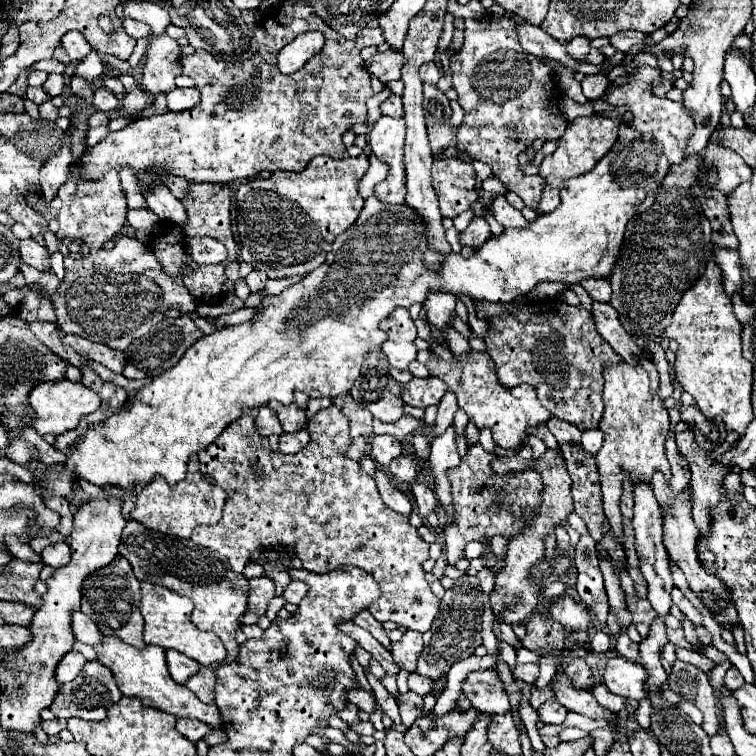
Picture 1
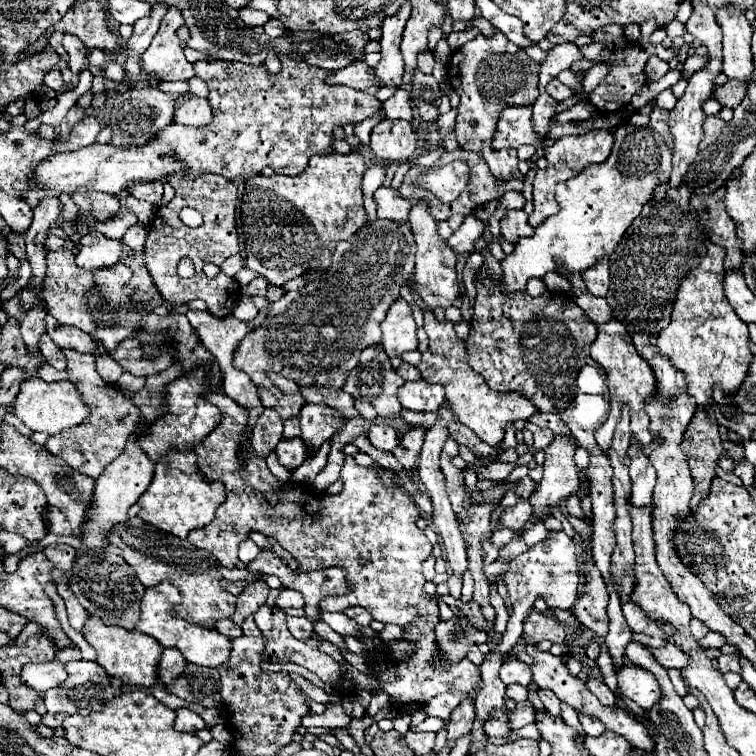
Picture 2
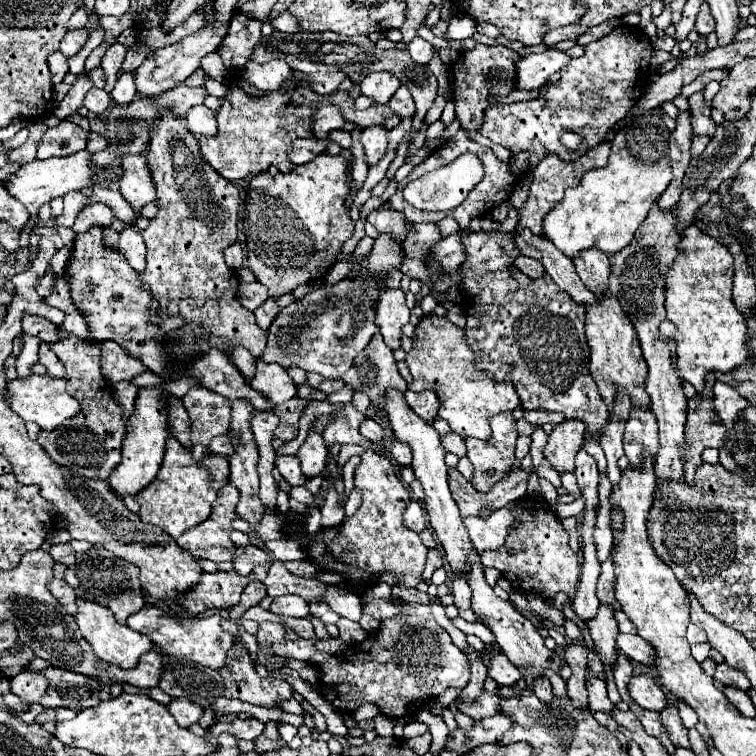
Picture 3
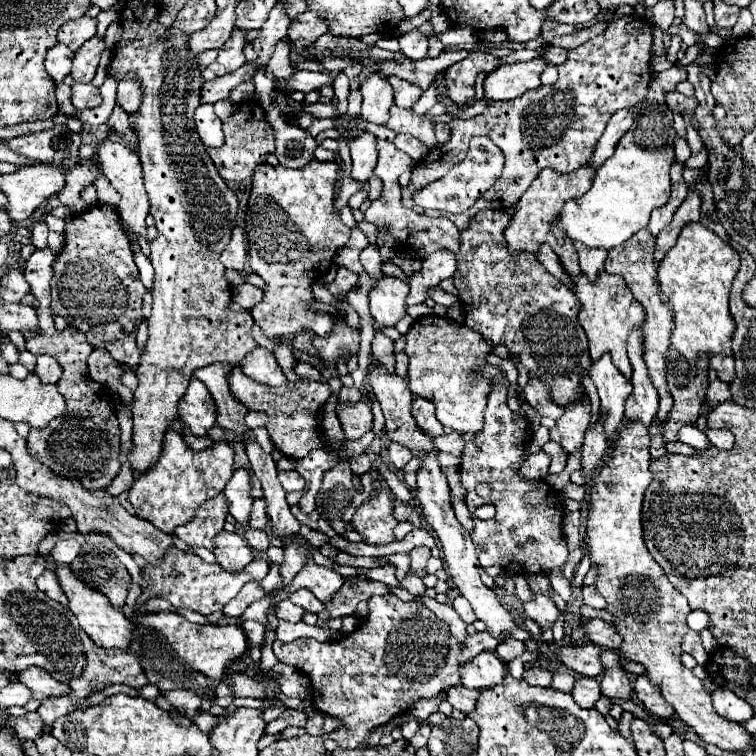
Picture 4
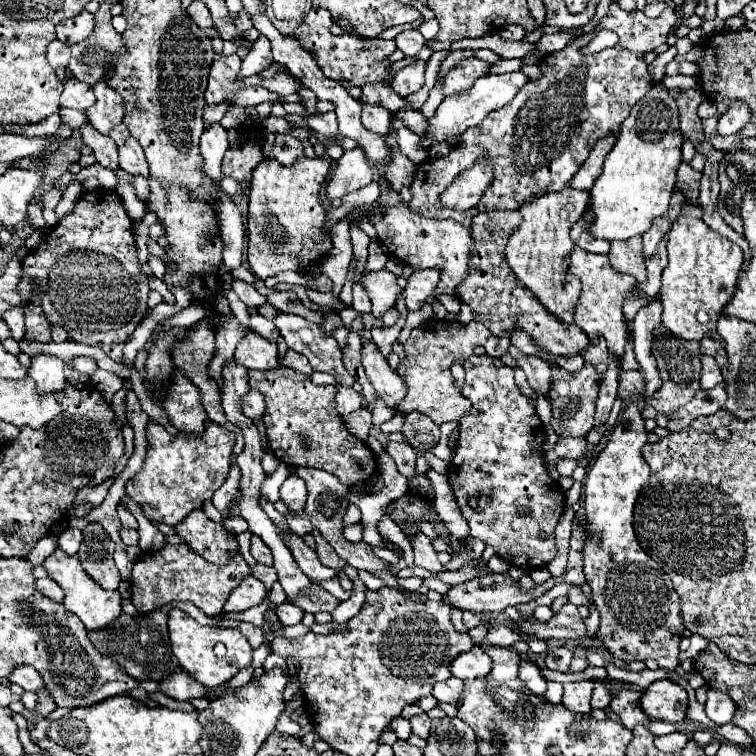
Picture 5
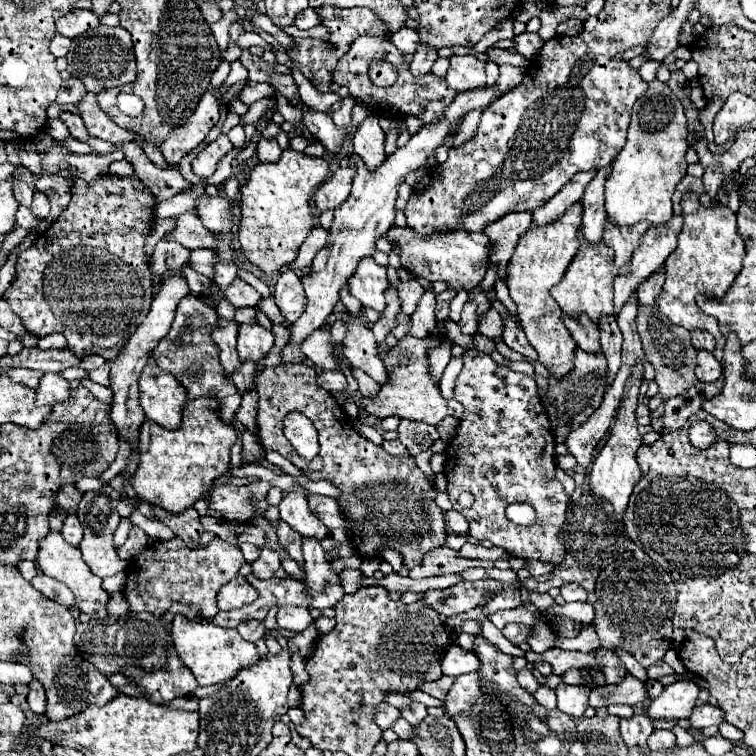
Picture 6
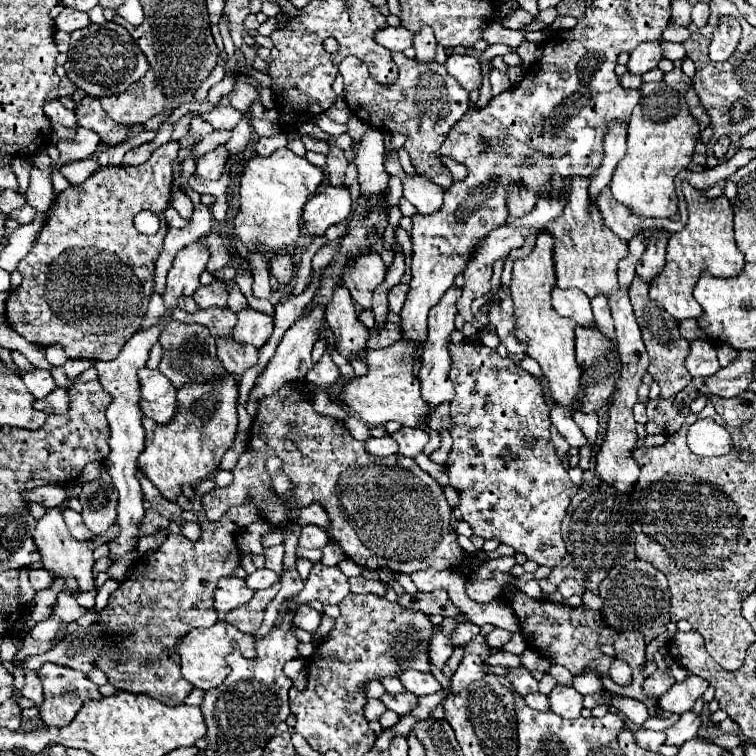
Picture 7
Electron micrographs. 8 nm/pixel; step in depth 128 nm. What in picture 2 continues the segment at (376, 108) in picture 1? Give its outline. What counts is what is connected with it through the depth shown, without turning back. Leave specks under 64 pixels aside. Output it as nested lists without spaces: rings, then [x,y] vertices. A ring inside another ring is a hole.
[[[378,110],[372,118],[368,118],[368,120],[364,120],[364,122],[360,122],[360,124],[354,126],[354,134],[362,140],[362,144],[368,144],[368,142],[370,142],[370,132],[372,132],[372,128],[374,128],[380,120],[384,120],[384,112],[382,112],[382,110]]]

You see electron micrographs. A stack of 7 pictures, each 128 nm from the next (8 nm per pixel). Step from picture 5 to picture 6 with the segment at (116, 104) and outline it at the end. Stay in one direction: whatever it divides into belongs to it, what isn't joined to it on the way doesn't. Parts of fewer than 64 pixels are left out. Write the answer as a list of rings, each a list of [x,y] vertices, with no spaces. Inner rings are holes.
[[[86,94],[86,98],[78,104],[78,110],[80,110],[80,116],[82,116],[88,132],[92,132],[92,136],[108,140],[112,144],[120,144],[124,140],[134,138],[134,134],[122,130],[120,126],[116,126],[112,122],[112,118],[100,108],[96,94]]]

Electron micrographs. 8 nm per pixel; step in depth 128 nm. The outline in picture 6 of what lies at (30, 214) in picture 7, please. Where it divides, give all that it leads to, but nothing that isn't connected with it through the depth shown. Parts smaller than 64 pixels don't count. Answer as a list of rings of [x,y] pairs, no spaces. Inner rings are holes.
[[[36,190],[36,192],[34,192],[34,204],[32,204],[30,208],[32,208],[32,214],[34,214],[34,216],[46,218],[48,212],[50,212],[50,200],[48,200],[48,196],[46,196],[44,192]]]

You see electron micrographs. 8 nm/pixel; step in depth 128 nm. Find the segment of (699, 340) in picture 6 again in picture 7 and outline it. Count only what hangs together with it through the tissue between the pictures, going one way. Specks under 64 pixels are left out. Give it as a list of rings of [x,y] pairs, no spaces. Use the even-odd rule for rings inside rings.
[[[682,320],[680,322],[680,334],[686,338],[686,340],[690,340],[690,342],[694,342],[694,340],[706,340],[706,334],[704,334],[704,330],[698,326],[698,322],[696,320]]]

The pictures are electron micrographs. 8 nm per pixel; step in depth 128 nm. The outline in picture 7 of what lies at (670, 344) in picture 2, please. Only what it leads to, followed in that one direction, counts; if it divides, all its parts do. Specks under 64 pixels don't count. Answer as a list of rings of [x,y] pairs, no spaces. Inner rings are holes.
[[[682,184],[682,192],[688,204],[688,222],[680,232],[674,232],[668,238],[666,248],[666,266],[660,276],[650,284],[652,300],[660,302],[664,310],[680,320],[700,318],[704,312],[700,304],[694,300],[692,290],[702,272],[708,272],[716,278],[732,278],[738,276],[744,268],[744,254],[738,252],[734,242],[734,226],[732,226],[732,204],[728,198],[704,198],[700,190],[692,188],[690,184]],[[721,343],[716,347],[717,357],[720,367],[726,367],[732,360],[738,356],[738,352],[731,346]]]

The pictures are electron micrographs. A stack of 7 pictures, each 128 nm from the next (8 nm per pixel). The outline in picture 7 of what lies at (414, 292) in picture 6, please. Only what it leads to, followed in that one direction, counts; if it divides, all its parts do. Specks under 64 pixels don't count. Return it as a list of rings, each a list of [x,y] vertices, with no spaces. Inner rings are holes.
[[[398,284],[396,288],[392,288],[392,292],[388,292],[388,306],[392,312],[400,312],[404,306],[404,300],[410,292],[408,284]]]

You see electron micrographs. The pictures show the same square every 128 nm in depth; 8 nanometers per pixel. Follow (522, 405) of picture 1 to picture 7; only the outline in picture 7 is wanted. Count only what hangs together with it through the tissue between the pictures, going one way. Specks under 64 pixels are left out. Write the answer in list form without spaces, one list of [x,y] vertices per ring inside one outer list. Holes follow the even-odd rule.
[[[402,338],[396,344],[382,350],[368,350],[368,374],[360,378],[352,378],[340,400],[350,406],[350,410],[368,426],[380,426],[390,420],[400,422],[402,426],[418,428],[422,418],[428,418],[430,404],[420,394],[420,380],[414,374],[418,344],[414,340]]]

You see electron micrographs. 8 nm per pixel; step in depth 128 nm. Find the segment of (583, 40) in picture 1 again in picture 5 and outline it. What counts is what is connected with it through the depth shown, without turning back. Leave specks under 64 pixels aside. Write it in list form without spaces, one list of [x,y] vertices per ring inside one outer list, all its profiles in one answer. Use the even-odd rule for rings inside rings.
[[[524,72],[486,74],[486,76],[482,76],[480,80],[476,80],[476,84],[474,84],[474,88],[470,88],[470,92],[462,92],[460,96],[444,98],[444,102],[438,106],[436,114],[430,118],[432,132],[428,132],[428,140],[420,140],[420,144],[424,148],[430,148],[432,144],[444,142],[446,136],[450,136],[450,134],[458,136],[460,132],[464,132],[464,128],[470,128],[470,126],[480,124],[490,112],[494,112],[494,110],[502,108],[504,104],[508,104],[518,94],[518,90],[524,84],[528,84],[528,82],[530,82],[530,78]]]

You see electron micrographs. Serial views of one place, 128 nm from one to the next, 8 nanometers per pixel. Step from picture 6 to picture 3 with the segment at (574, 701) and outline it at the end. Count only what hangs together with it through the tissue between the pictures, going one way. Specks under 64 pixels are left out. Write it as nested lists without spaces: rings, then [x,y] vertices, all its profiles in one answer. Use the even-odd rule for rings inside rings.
[[[590,676],[586,680],[586,688],[588,688],[588,700],[590,700],[590,708],[592,710],[610,712],[614,708],[614,704],[608,698],[608,690],[606,690],[606,680],[604,678]]]

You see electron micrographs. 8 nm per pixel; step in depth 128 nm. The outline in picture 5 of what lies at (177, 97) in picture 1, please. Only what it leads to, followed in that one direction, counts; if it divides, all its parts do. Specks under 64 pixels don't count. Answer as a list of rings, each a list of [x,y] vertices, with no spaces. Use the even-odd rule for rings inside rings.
[[[210,124],[200,138],[200,154],[204,156],[204,172],[212,178],[216,178],[216,182],[222,180],[222,172],[220,172],[220,160],[224,156],[224,152],[228,150],[228,132],[222,124]]]

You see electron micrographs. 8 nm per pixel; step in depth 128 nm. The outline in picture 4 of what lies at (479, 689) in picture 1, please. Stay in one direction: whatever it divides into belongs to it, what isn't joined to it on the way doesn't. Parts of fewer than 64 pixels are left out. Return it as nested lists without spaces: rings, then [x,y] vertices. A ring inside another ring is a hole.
[[[384,594],[384,596],[372,596],[372,598],[370,598],[370,616],[368,616],[368,622],[364,622],[356,632],[344,636],[340,642],[318,642],[318,640],[312,640],[312,638],[298,638],[298,640],[294,640],[294,642],[284,644],[284,642],[280,642],[280,640],[274,640],[272,648],[274,648],[274,654],[276,654],[276,658],[278,658],[280,662],[290,664],[290,666],[302,670],[302,672],[306,672],[306,674],[312,678],[314,706],[316,706],[320,712],[326,712],[326,714],[330,714],[330,716],[338,716],[338,718],[344,720],[344,726],[338,728],[338,730],[334,730],[334,732],[330,734],[330,738],[336,740],[342,748],[360,748],[360,746],[364,746],[364,740],[368,738],[368,734],[370,734],[374,728],[378,728],[378,726],[390,722],[396,714],[408,712],[410,706],[412,706],[416,700],[420,700],[420,698],[432,698],[432,696],[436,696],[440,690],[444,690],[446,686],[456,686],[456,684],[460,684],[460,668],[462,668],[464,664],[468,664],[474,656],[478,656],[480,652],[494,651],[499,644],[500,640],[492,638],[488,632],[476,632],[474,636],[468,636],[468,638],[466,638],[466,646],[462,648],[462,646],[456,642],[456,638],[450,634],[448,626],[446,626],[442,620],[438,620],[438,618],[434,616],[434,612],[428,610],[422,602],[404,602],[404,600],[400,600],[396,594]]]

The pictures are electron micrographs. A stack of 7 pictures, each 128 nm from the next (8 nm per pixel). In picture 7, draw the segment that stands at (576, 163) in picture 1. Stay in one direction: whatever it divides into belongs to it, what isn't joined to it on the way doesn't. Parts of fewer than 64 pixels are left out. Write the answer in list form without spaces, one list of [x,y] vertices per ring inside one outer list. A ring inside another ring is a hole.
[[[538,234],[534,250],[516,260],[512,266],[512,302],[514,302],[514,314],[518,320],[516,336],[522,342],[528,342],[526,354],[534,358],[544,376],[550,382],[552,396],[558,404],[566,408],[574,408],[574,400],[582,396],[580,388],[580,366],[574,360],[574,328],[576,322],[558,316],[550,304],[550,292],[556,284],[556,270],[554,270],[554,242],[556,238],[550,234]]]

